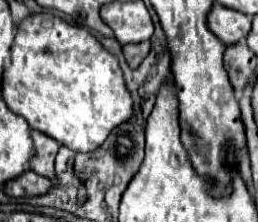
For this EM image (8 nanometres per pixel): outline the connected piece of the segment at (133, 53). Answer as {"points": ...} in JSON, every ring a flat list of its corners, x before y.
{"points":[[140,42,140,44,126,44,122,46,122,52,124,52,124,58,128,62,130,68,138,68,138,64,146,58,150,50,150,42]]}

